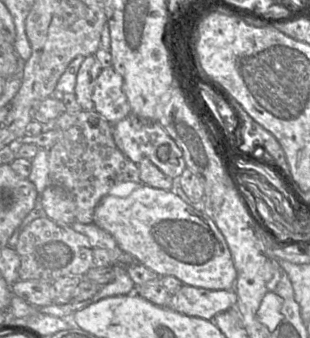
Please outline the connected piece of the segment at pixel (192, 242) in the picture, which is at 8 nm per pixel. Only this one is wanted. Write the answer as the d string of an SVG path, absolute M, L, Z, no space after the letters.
M139 183L138 188L127 197L108 194L95 208L93 223L111 234L123 252L159 276L173 276L183 285L208 290L234 289L237 271L223 234L210 217L197 211L171 191Z

